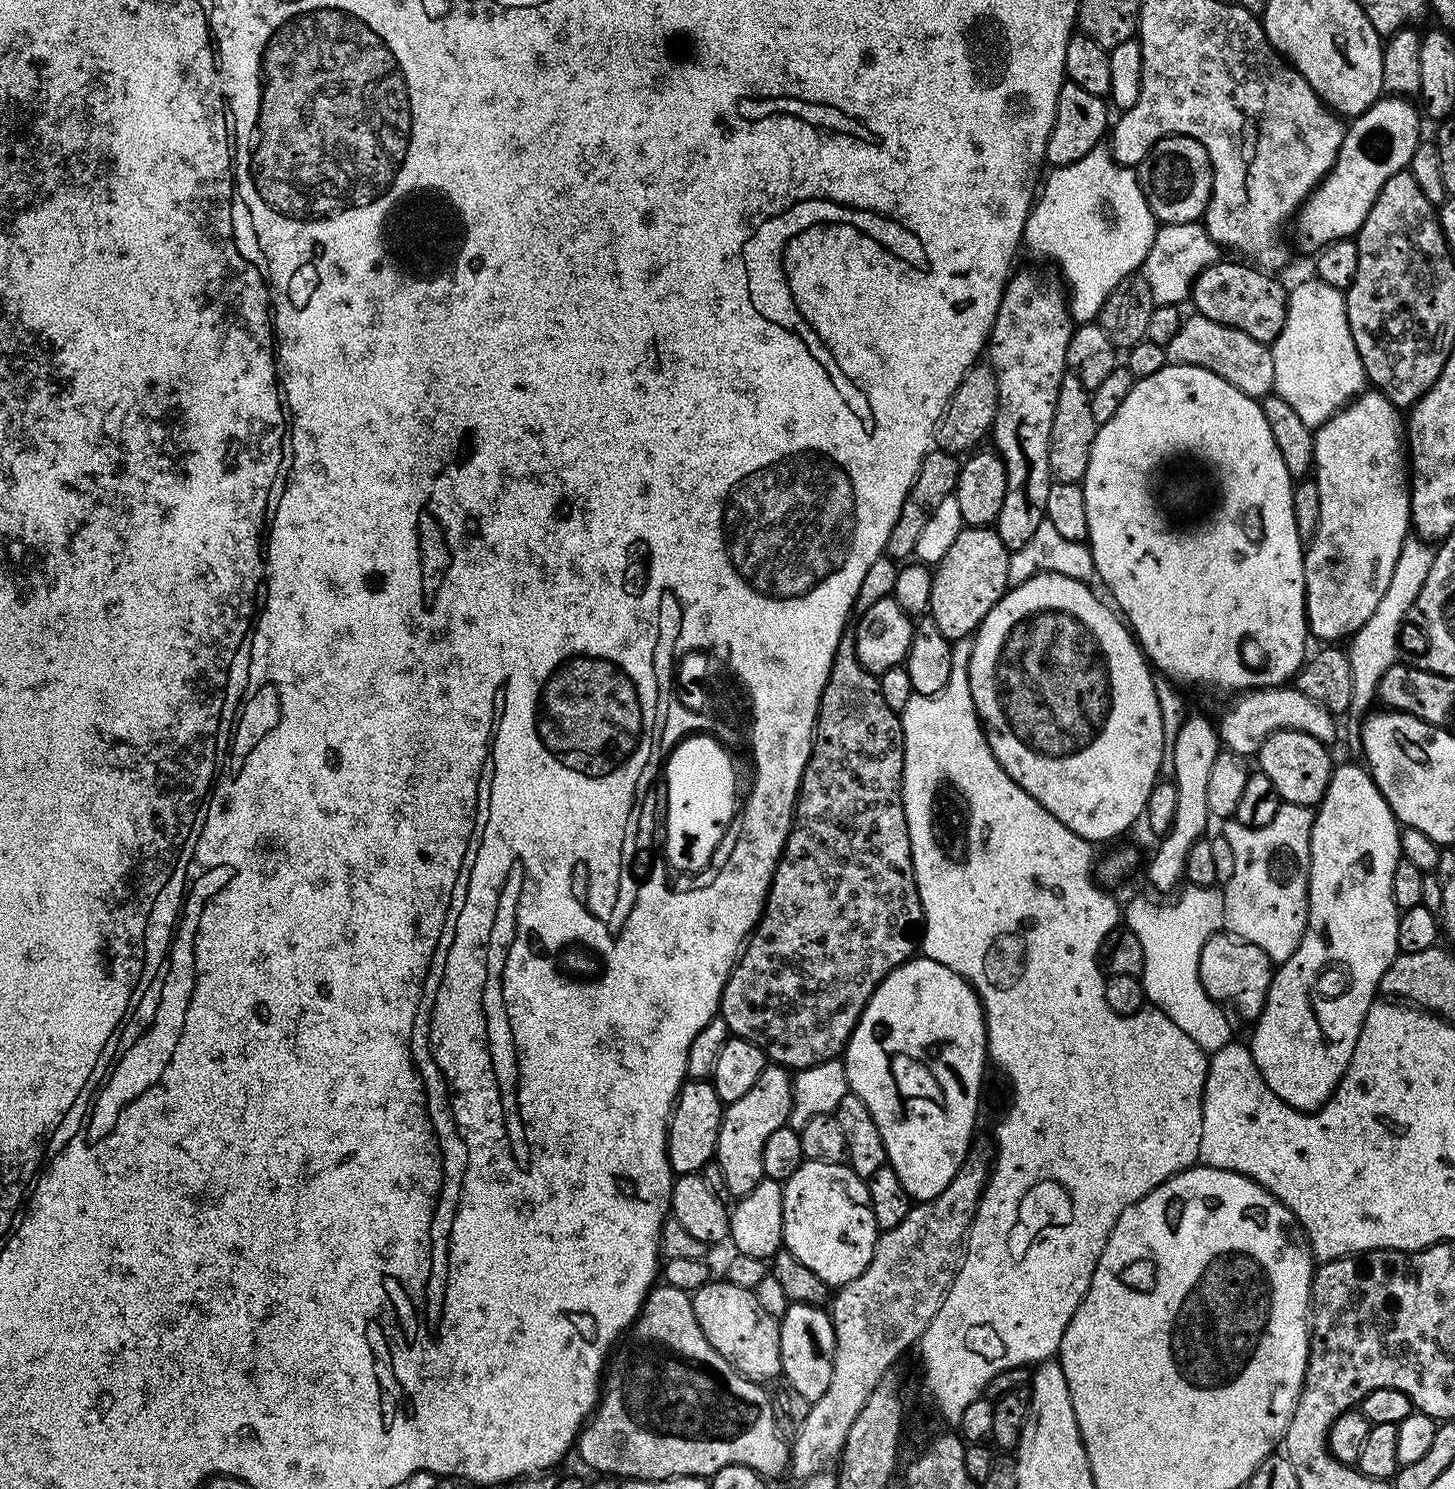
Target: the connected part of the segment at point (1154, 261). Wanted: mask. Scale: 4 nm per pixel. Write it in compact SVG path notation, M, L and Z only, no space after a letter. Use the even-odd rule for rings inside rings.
M1172 223L1159 225L1154 242L1144 259L1140 274L1146 278L1153 305L1181 305L1191 295L1192 282L1202 269L1217 263L1221 249L1210 237L1203 223Z

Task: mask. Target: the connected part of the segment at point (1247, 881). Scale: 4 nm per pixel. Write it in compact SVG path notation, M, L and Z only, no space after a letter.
M1281 803L1278 814L1274 814L1274 822L1270 822L1266 826L1247 828L1235 822L1228 822L1222 828L1222 835L1226 838L1226 842L1230 842L1230 850L1234 850L1234 874L1222 888L1224 894L1224 928L1238 939L1258 946L1258 950L1266 953L1272 959L1273 965L1276 966L1284 964L1290 958L1290 954L1294 954L1294 950L1298 950L1298 946L1302 942L1302 934L1308 929L1308 871L1310 870L1310 838L1312 837L1313 819L1314 812L1312 808Z

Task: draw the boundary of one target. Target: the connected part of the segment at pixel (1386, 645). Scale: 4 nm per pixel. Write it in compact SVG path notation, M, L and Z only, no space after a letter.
M1412 538L1404 543L1394 566L1394 578L1390 578L1390 586L1386 594L1382 594L1378 610L1374 610L1374 614L1370 614L1366 623L1351 637L1352 645L1347 645L1346 651L1350 658L1350 678L1354 678L1353 713L1369 711L1368 703L1376 696L1376 687L1382 674L1386 674L1391 664L1397 663L1400 625L1404 623L1410 606L1414 606L1414 598L1418 598L1418 590L1422 590L1426 574L1430 574L1433 555L1433 549L1419 538Z

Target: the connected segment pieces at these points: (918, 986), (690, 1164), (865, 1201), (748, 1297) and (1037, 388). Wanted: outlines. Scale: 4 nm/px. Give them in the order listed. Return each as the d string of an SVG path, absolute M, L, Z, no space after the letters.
M913 958L905 964L900 964L874 990L866 1010L860 1015L860 1021L847 1048L842 1053L842 1059L848 1087L855 1096L862 1098L862 1102L866 1102L866 1110L874 1114L874 1122L878 1122L878 1134L882 1134L882 1142L886 1146L888 1164L894 1170L894 1174L902 1178L902 1186L906 1186L909 1196L913 1201L919 1202L942 1194L942 1190L950 1186L951 1180L955 1178L968 1154L968 1149L972 1147L976 1111L980 1108L980 1083L984 1080L984 1064L989 1063L988 1027L984 1025L984 1007L980 1004L980 997L971 984L954 970L950 970L950 966L942 966L942 962L934 962L927 958Z
M689 1079L676 1096L676 1107L672 1110L672 1119L668 1121L668 1161L676 1176L691 1176L703 1173L707 1164L713 1163L718 1146L718 1130L722 1126L726 1105L718 1098L714 1086L708 1080Z
M805 1160L783 1185L783 1247L829 1286L843 1286L858 1278L874 1254L878 1235L865 1177L847 1163Z
M712 1278L691 1293L691 1298L694 1318L698 1318L698 1326L702 1326L706 1342L710 1342L710 1346L714 1346L714 1350L718 1350L718 1354L734 1366L734 1370L741 1372L746 1379L757 1382L775 1381L781 1375L782 1329L777 1317L762 1310L753 1289L734 1286L727 1278Z
M1013 271L1004 287L1004 297L987 342L990 352L992 348L990 367L996 373L1000 407L990 436L996 439L995 451L1006 466L1006 498L994 527L1009 553L1017 552L1034 538L1034 530L1045 520L1046 498L1054 482L1048 439L1054 406L1058 402L1058 386L1068 367L1066 350L1070 346L1074 321L1068 311L1065 289L1053 276Z

